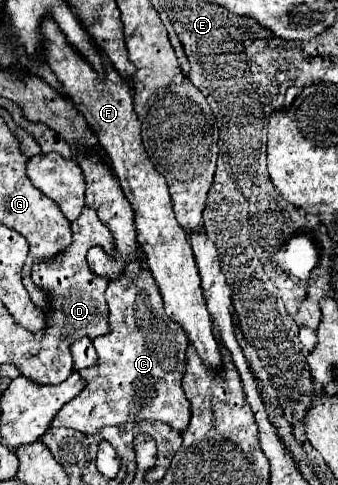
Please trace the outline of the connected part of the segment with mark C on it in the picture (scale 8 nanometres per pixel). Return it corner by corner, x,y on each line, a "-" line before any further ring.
127,263
127,275
117,281
111,281
107,291
109,305
109,333
95,337
93,345
97,349
99,361
91,369
81,369
79,375
85,379
83,391
71,399
57,413
53,425
55,427
71,427
87,435
95,435
99,429
107,425
121,425
131,421
161,421
183,433
189,427
189,401
181,389
181,379
187,365
187,335
175,321
165,317
163,301
159,297
159,287
155,285
151,271
143,267
143,263

